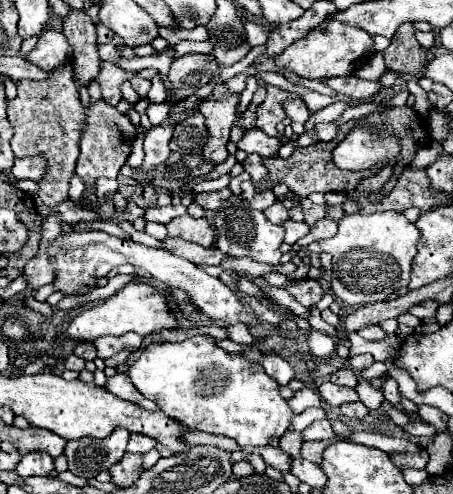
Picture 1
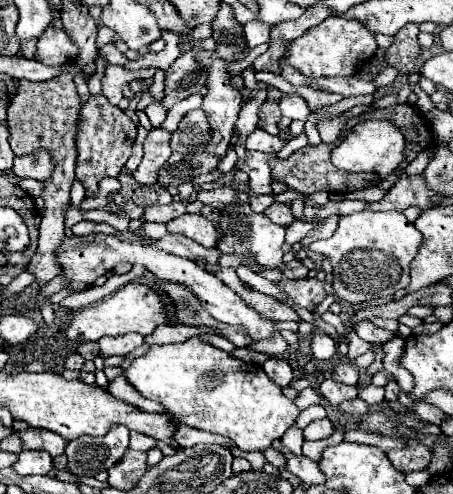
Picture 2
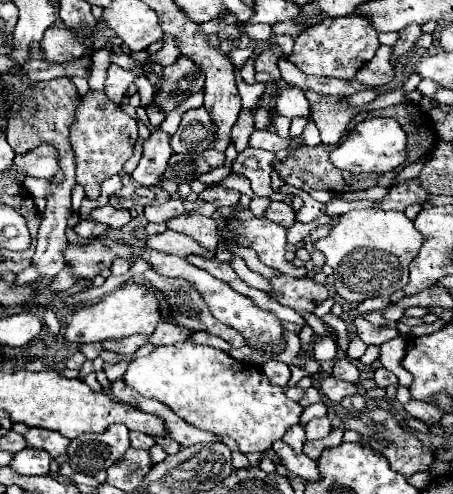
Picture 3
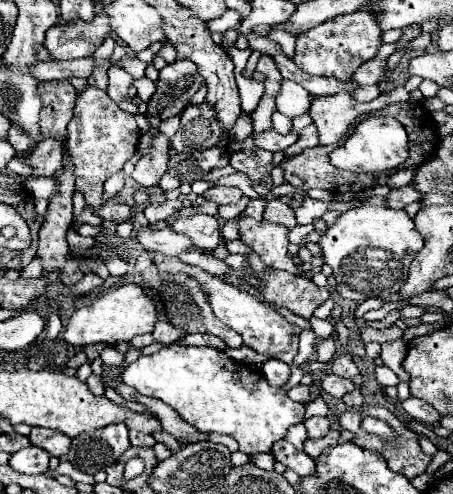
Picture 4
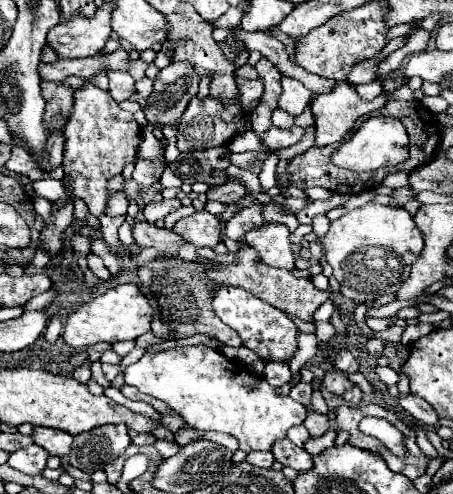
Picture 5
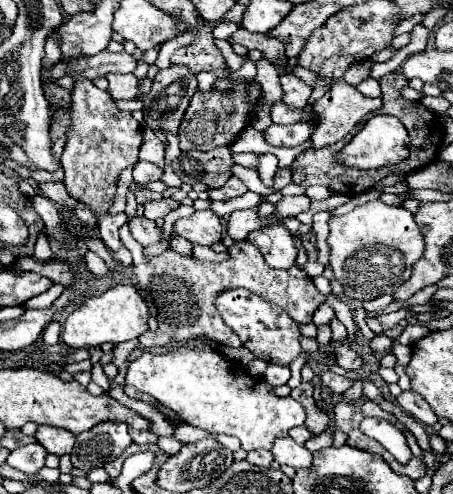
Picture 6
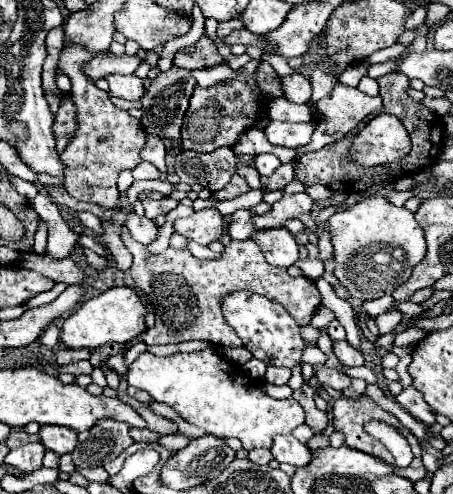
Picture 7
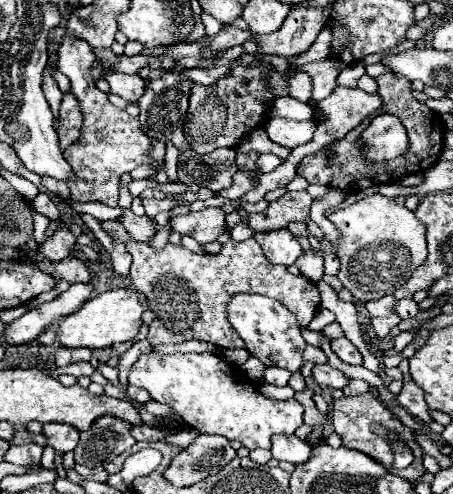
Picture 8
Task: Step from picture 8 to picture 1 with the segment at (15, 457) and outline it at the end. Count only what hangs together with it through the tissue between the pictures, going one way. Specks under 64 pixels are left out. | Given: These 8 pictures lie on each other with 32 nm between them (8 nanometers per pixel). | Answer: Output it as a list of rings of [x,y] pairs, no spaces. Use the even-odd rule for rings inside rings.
[[[46,452],[22,454],[22,460],[16,466],[16,472],[20,476],[48,476],[52,470],[54,470],[52,458]]]

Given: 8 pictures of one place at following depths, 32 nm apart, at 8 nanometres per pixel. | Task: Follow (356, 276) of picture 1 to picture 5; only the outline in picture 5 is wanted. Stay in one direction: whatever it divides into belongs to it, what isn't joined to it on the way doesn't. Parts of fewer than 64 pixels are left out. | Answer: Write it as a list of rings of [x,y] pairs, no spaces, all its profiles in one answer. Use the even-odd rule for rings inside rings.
[[[368,202],[330,222],[324,238],[326,260],[334,268],[342,294],[350,300],[370,302],[384,294],[394,294],[410,276],[412,262],[420,256],[424,240],[412,216],[404,208]]]

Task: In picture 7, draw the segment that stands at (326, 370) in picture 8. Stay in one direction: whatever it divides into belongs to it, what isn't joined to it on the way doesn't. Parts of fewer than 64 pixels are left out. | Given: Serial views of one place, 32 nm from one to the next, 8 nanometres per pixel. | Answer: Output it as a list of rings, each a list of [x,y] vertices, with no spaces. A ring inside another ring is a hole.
[[[318,366],[314,370],[314,376],[318,378],[318,384],[320,386],[330,386],[334,390],[344,390],[348,388],[348,384],[352,382],[346,374],[342,374],[340,370],[334,370],[334,368],[328,368],[328,366]]]

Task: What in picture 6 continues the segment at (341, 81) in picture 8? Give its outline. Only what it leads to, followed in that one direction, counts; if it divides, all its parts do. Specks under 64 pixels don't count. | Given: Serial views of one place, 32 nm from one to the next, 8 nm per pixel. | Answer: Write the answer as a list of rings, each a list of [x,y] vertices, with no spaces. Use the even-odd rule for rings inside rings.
[[[366,60],[366,62],[354,64],[354,66],[348,68],[348,72],[342,76],[344,82],[350,84],[350,86],[358,86],[364,78],[370,76],[370,66],[372,66],[372,60]]]

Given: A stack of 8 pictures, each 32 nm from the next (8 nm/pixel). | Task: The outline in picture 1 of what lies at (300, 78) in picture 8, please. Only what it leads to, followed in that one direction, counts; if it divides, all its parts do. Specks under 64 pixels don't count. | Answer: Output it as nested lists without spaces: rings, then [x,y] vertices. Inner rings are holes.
[[[292,98],[292,100],[286,100],[284,102],[284,112],[290,120],[296,120],[296,122],[306,122],[308,116],[310,116],[310,110],[306,108],[304,100],[302,98]]]

